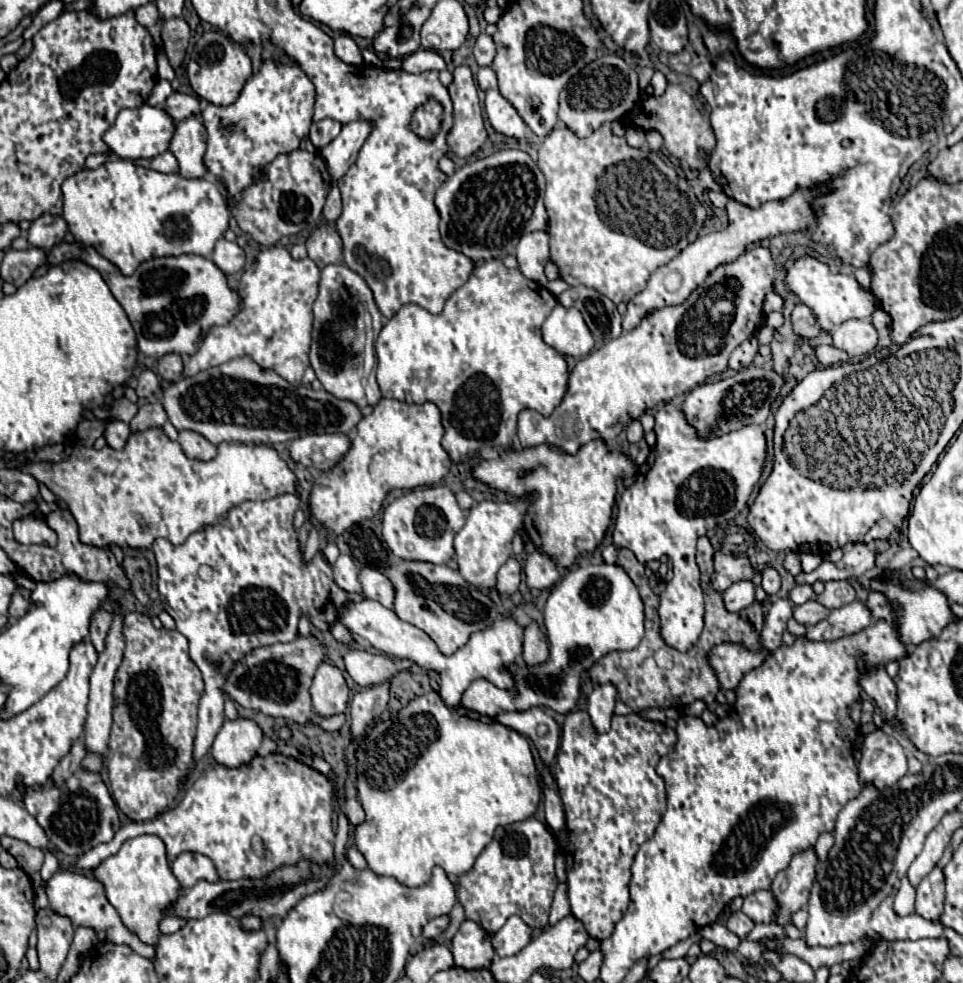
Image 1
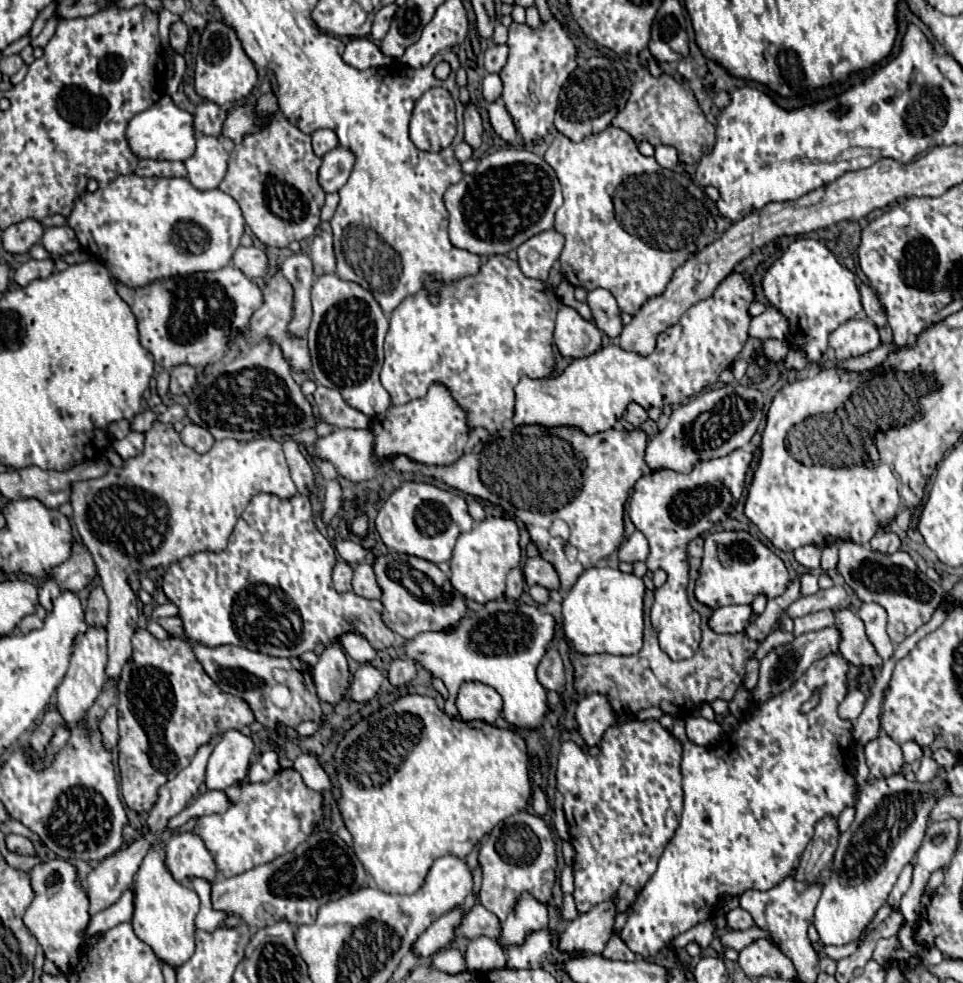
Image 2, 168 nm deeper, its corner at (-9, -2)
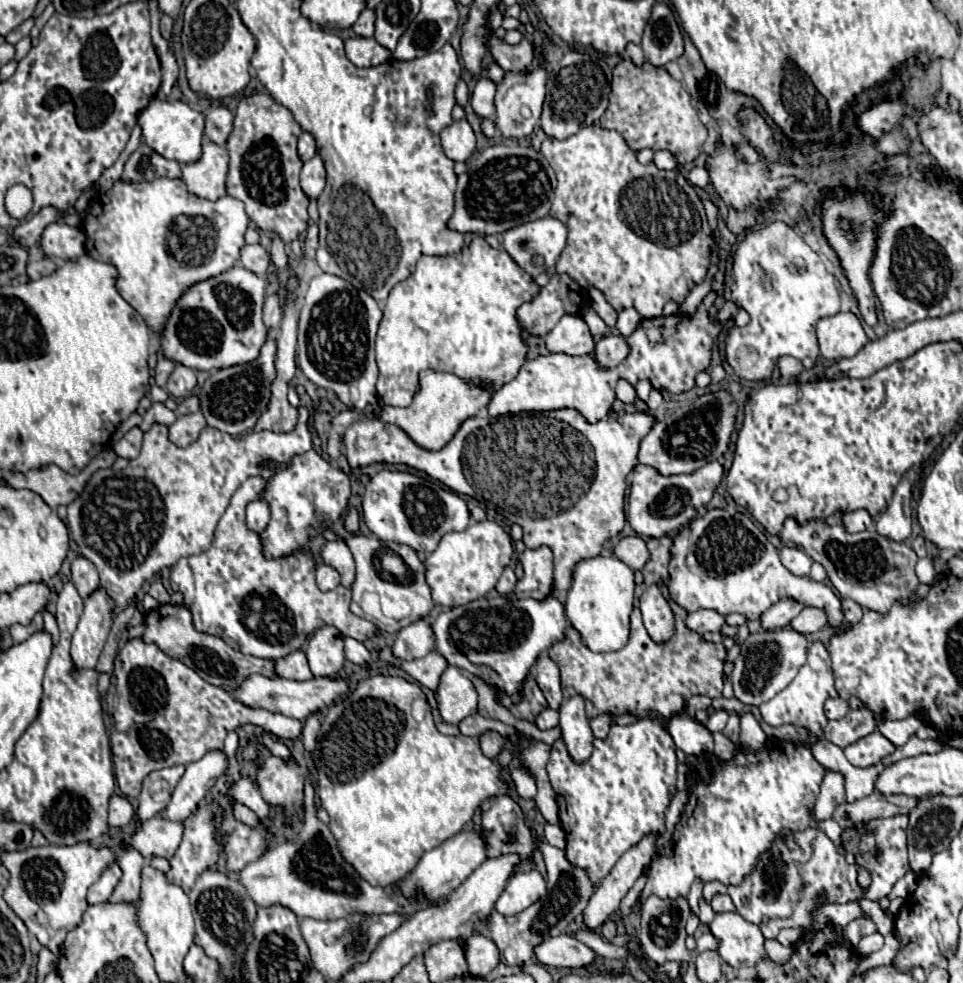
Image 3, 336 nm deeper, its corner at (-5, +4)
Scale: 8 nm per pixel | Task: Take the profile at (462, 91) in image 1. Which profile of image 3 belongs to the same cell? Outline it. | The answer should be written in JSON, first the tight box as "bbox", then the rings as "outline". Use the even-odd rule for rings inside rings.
{"bbox":[440,120,476,162],"outline":[[[458,120],[440,132],[442,148],[454,162],[464,162],[476,148],[476,136],[466,120]]]}

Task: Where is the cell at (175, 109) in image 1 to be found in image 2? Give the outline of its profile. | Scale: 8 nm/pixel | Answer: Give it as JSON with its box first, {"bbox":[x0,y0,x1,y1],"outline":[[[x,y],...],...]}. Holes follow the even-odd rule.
{"bbox":[194,100,226,136],"outline":[[[204,100],[204,102],[200,102],[196,106],[194,128],[196,128],[196,132],[208,134],[208,136],[220,136],[220,128],[224,124],[224,116],[226,116],[224,108],[220,108],[214,102]]]}

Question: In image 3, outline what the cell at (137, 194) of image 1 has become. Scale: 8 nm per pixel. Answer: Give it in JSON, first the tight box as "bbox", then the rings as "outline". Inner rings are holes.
{"bbox":[86,178,248,336],"outline":[[[156,178],[152,182],[122,182],[118,180],[110,192],[102,194],[86,214],[86,246],[92,248],[88,254],[98,260],[116,266],[118,270],[118,290],[122,298],[146,320],[154,336],[158,336],[168,324],[168,316],[176,306],[178,298],[194,284],[208,278],[220,276],[230,270],[240,260],[240,250],[244,246],[244,232],[248,228],[248,216],[244,204],[232,196],[224,196],[216,202],[198,198],[186,190],[186,184],[176,178]]]}

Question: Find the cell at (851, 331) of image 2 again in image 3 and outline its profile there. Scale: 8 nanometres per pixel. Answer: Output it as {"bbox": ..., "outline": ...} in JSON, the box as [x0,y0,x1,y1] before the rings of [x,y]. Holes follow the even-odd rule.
{"bbox":[816,312,868,360],"outline":[[[838,312],[822,318],[816,324],[816,336],[820,354],[826,360],[850,358],[868,342],[860,320],[852,312]]]}

